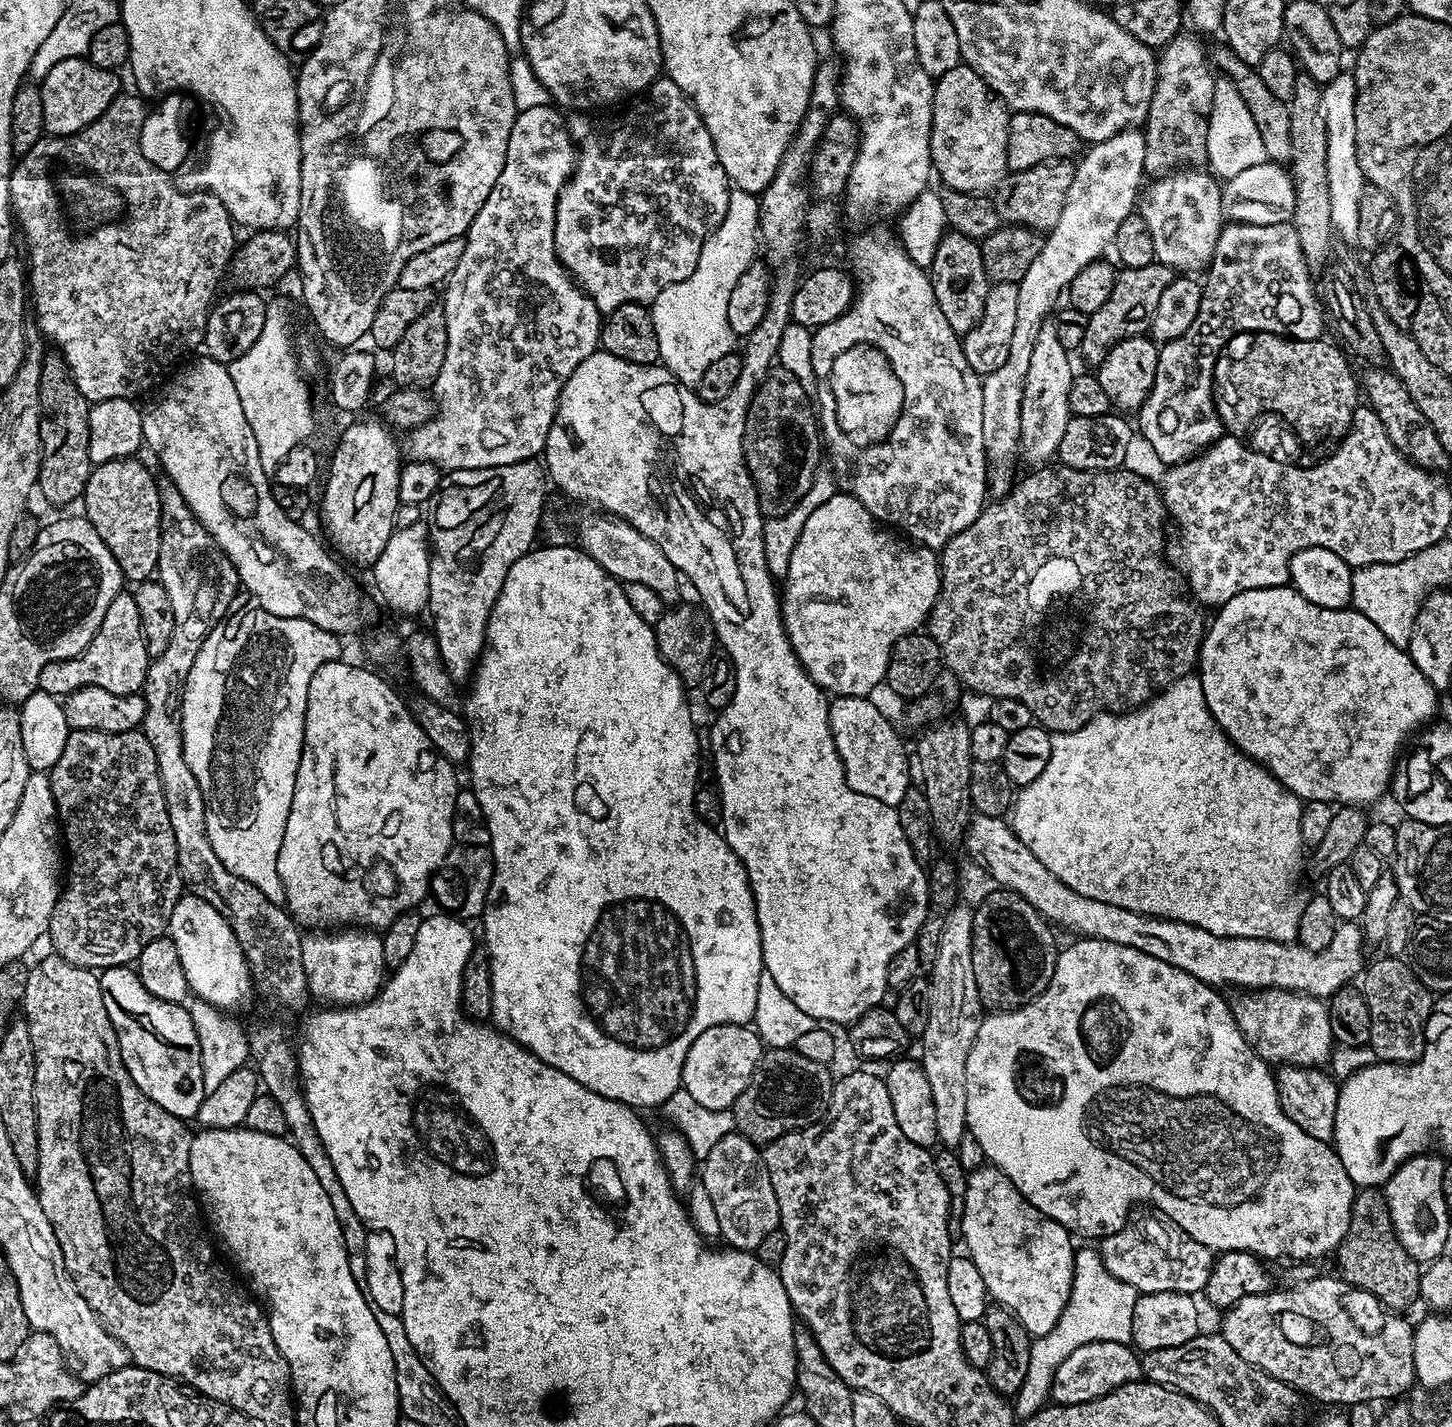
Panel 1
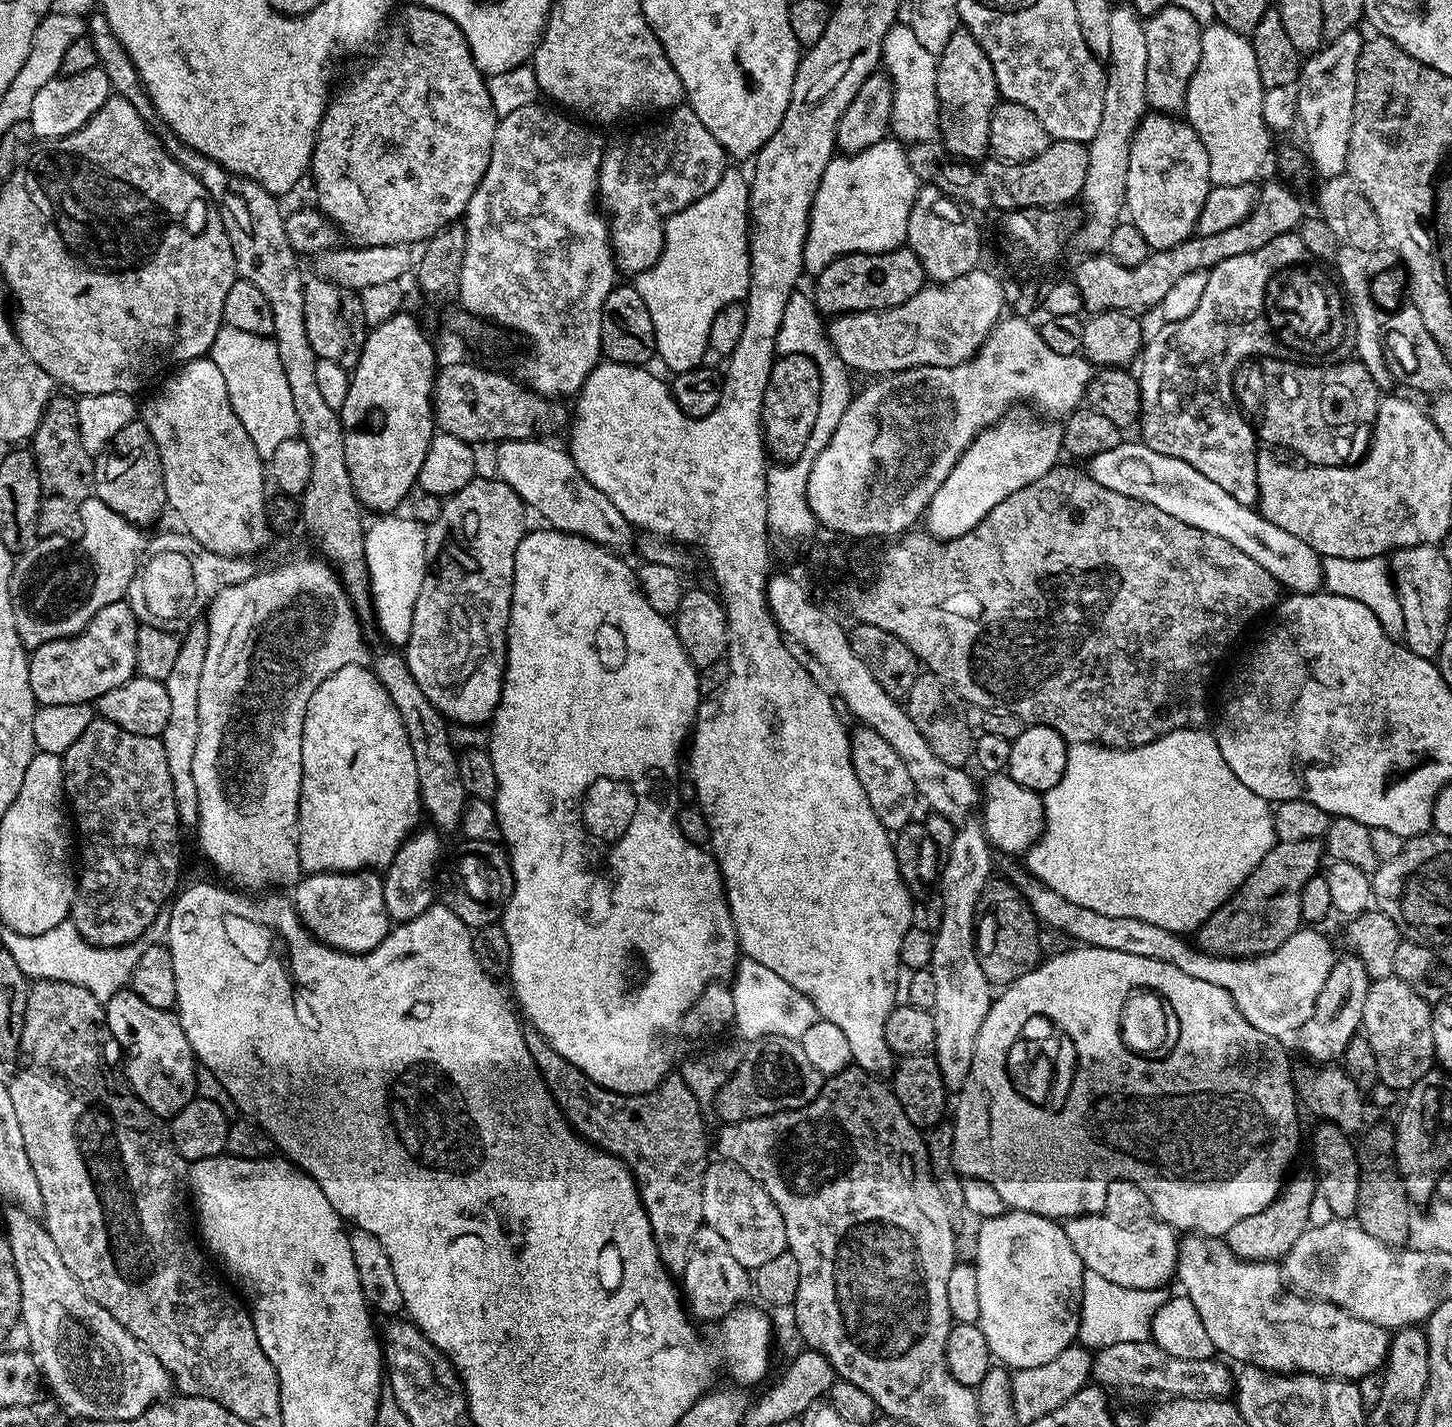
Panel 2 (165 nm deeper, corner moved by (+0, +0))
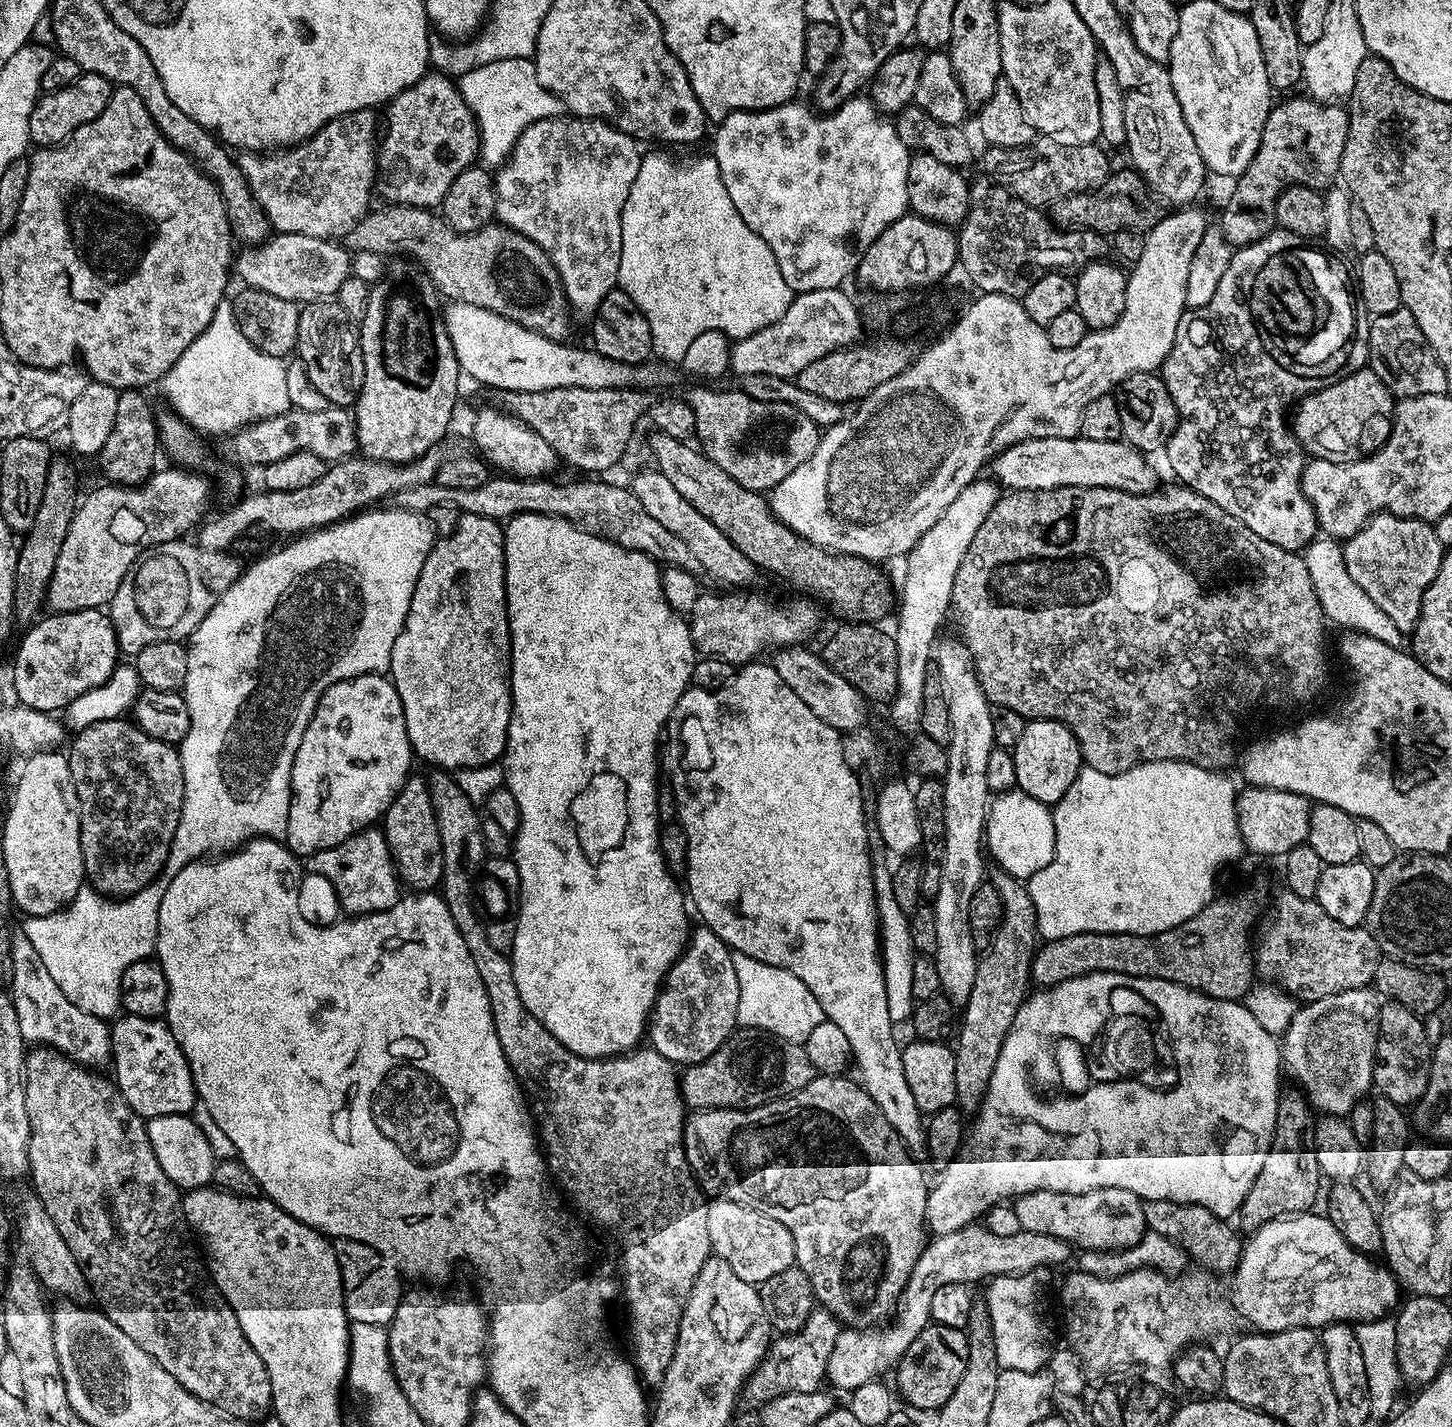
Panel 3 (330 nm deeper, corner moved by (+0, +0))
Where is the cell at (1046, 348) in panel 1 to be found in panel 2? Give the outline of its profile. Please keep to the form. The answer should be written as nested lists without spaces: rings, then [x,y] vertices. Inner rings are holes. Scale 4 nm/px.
[[[1024,406],[1003,416],[991,428],[984,429],[960,455],[960,461],[929,502],[926,513],[928,535],[943,542],[974,530],[974,526],[978,526],[998,502],[1010,498],[1010,494],[1022,490],[1022,486],[1038,482],[1038,478],[1057,467],[1059,460],[1056,459],[1062,456],[1063,442],[1064,433],[1055,419],[1041,418]]]

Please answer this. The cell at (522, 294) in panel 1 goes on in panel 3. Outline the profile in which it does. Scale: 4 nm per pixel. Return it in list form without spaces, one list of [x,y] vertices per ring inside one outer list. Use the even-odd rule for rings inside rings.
[[[563,114],[551,116],[530,125],[516,139],[516,145],[502,167],[495,173],[496,182],[496,220],[504,227],[530,238],[550,258],[550,262],[560,275],[564,293],[568,299],[568,307],[573,313],[581,312],[584,318],[591,317],[598,310],[602,298],[617,287],[618,266],[622,262],[622,206],[626,206],[626,194],[630,194],[630,186],[634,186],[634,178],[638,178],[638,166],[642,148],[633,137],[627,136],[621,128],[615,128],[606,120],[590,120],[582,116]]]

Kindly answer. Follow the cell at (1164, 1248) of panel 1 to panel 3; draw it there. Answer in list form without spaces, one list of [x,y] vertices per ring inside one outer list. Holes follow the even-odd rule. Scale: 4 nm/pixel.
[[[1099,1188],[1086,1194],[1058,1194],[1050,1190],[1038,1190],[1017,1196],[1014,1201],[1023,1231],[1050,1234],[1054,1238],[1062,1238],[1077,1249],[1090,1252],[1114,1252],[1137,1244],[1146,1231],[1143,1204],[1140,1197],[1121,1188]]]

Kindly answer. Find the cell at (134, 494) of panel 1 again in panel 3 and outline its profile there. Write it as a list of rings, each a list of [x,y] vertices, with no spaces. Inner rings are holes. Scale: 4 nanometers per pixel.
[[[140,390],[120,392],[118,414],[114,417],[114,430],[110,430],[110,438],[106,438],[106,446],[102,446],[98,457],[100,468],[104,471],[103,479],[119,484],[121,488],[134,488],[143,484],[157,467],[156,416],[144,395],[145,393]]]

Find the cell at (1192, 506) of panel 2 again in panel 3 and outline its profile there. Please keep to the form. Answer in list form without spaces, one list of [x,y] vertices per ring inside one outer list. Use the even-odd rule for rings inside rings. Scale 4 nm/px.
[[[1076,437],[1068,438],[1034,438],[1025,442],[1016,443],[1002,451],[991,461],[991,475],[999,484],[1006,486],[1011,491],[1046,490],[1056,489],[1062,486],[1102,486],[1103,488],[1114,488],[1126,490],[1130,493],[1143,493],[1151,491],[1157,484],[1156,472],[1148,464],[1149,460],[1132,445],[1122,440],[1111,440],[1110,442],[1091,441]]]

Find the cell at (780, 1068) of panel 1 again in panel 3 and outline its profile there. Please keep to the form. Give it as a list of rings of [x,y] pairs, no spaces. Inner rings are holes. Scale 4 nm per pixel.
[[[737,1027],[725,1043],[705,1061],[683,1069],[680,1093],[689,1109],[757,1108],[771,1100],[782,1100],[805,1088],[817,1070],[807,1057],[803,1043],[782,1039],[757,1028]]]

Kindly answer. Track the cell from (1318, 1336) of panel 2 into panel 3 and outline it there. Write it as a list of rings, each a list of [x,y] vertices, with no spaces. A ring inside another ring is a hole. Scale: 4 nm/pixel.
[[[1147,1200],[1147,1201],[1144,1201],[1144,1204],[1143,1204],[1143,1218],[1144,1218],[1145,1227],[1149,1231],[1160,1233],[1164,1237],[1170,1237],[1170,1239],[1180,1244],[1181,1248],[1188,1253],[1189,1259],[1194,1264],[1195,1262],[1198,1263],[1195,1265],[1198,1265],[1199,1267],[1202,1267],[1203,1269],[1206,1269],[1207,1271],[1210,1271],[1211,1273],[1214,1273],[1214,1274],[1220,1274],[1216,1272],[1225,1272],[1225,1274],[1231,1273],[1235,1269],[1236,1264],[1240,1261],[1240,1253],[1242,1251],[1242,1238],[1240,1240],[1235,1230],[1229,1225],[1231,1224],[1229,1221],[1226,1221],[1223,1217],[1218,1217],[1214,1215],[1212,1211],[1208,1210],[1205,1207],[1194,1206],[1193,1204],[1188,1204],[1188,1203],[1166,1202],[1165,1200]]]

